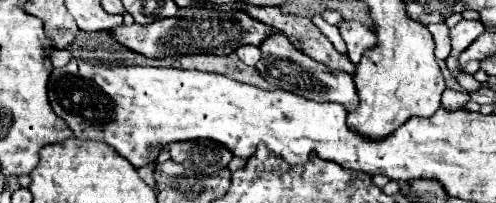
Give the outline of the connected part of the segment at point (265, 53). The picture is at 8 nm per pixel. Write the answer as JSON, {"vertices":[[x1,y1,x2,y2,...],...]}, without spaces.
{"vertices":[[270,34,260,44,260,50,262,50,262,58,256,64,256,68,260,70,264,80,268,80,272,86,282,88,286,92,300,94,300,96,304,96,308,100,314,100,314,102,336,102,336,104,342,104,348,112,352,112,356,108,358,96,356,96,356,88,354,88,352,76,346,74,346,72,340,72,340,70,334,72,328,66,312,60,304,52,296,50,292,46,292,42,284,34]]}

